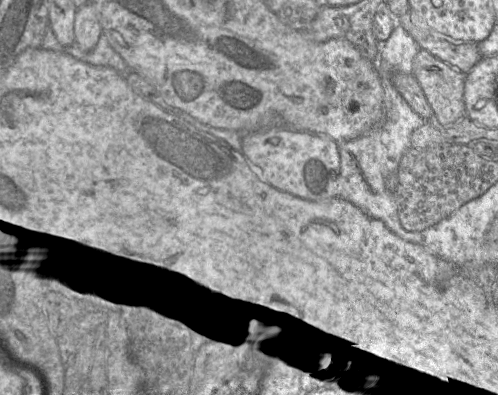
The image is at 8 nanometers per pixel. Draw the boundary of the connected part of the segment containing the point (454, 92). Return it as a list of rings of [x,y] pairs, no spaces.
[[[419,49],[413,60],[412,74],[421,86],[431,106],[433,121],[438,126],[445,127],[467,117],[463,98],[466,74],[454,69],[424,49]]]

